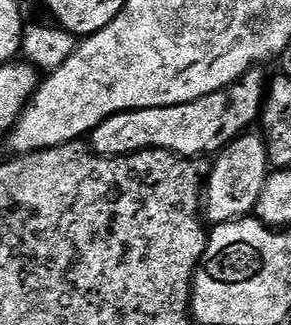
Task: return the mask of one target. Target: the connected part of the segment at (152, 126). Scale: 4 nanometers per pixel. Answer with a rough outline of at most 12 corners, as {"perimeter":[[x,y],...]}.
{"perimeter":[[261,68],[187,104],[94,128],[97,153],[216,155],[260,119]]}

